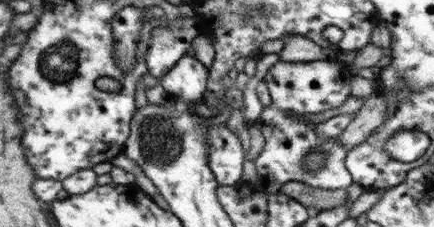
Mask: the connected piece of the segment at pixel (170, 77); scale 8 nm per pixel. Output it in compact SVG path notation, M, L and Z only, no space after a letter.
M194 55L182 56L161 77L160 84L170 97L179 99L179 105L191 110L184 103L203 103L207 93L209 68Z

